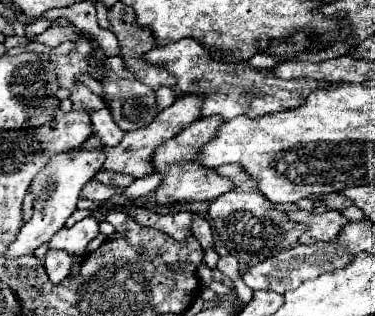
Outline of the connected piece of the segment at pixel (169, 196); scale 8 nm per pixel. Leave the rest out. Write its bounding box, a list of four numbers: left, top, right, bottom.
[154,117,236,205]

